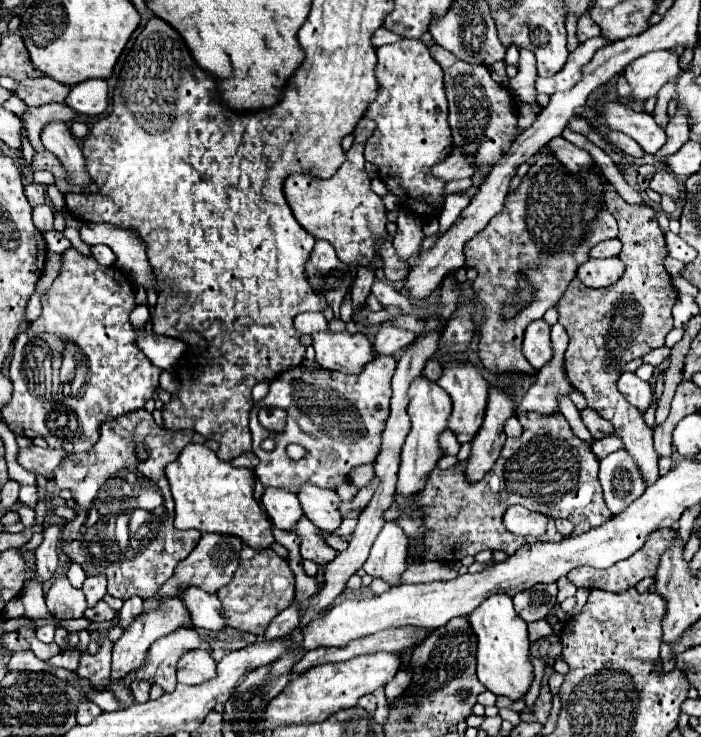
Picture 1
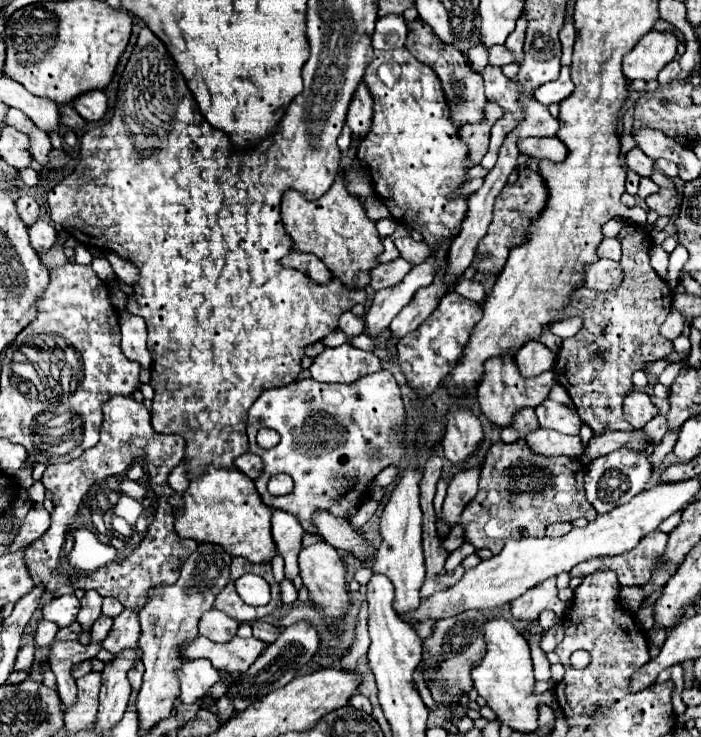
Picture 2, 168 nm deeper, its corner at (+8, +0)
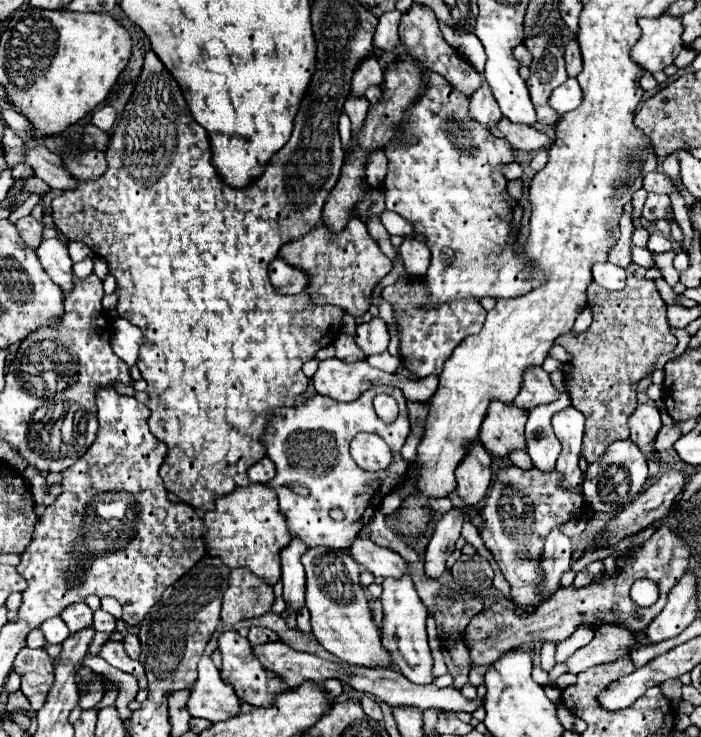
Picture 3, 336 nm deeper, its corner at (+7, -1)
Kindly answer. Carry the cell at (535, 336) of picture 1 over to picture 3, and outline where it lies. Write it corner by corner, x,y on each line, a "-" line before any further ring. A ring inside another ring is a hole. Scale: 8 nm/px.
528,367
522,379
520,393
516,395
514,403
530,411
540,403
550,403
550,401
556,401
558,397
560,393
552,387
548,373
542,367

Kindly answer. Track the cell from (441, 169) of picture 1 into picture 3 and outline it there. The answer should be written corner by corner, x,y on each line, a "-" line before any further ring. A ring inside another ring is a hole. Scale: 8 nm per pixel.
482,85
470,99
470,117
474,121
478,121
484,127
492,127
498,125
498,121
502,119
502,111
496,103
496,99
492,97
488,85

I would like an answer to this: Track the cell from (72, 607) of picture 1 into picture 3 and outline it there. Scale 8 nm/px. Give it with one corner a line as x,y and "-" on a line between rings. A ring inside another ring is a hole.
72,603
72,605
68,605
68,607
60,613
60,617
62,617
62,621
68,625
70,633
92,625
92,611
88,609
86,603

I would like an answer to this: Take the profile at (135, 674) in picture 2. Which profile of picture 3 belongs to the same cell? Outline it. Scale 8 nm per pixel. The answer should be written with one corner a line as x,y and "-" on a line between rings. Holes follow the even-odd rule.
108,641
108,643
104,643
104,647
102,647
102,651
100,651
100,657
106,659
112,667
116,667
116,669
120,669
120,671
124,671
124,673
130,673
130,675
134,675
134,677
144,677
144,667
142,667
142,663
140,663
140,661
132,661
132,659
124,653
124,649
122,649
122,645
120,645
118,641

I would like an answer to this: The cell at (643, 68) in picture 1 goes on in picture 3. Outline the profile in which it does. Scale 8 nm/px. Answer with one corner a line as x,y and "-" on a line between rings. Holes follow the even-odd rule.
664,13
656,19
642,19
638,25
642,37
630,49
632,61
648,73
664,71
684,47
682,21

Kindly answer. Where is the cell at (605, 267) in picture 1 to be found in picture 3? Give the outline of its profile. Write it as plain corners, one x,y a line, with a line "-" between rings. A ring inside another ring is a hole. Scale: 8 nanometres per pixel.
596,263
592,267
592,273
594,273
594,281
608,289
608,291
620,291
624,289
624,283
626,283
626,273
622,267
618,265
612,265
612,263

